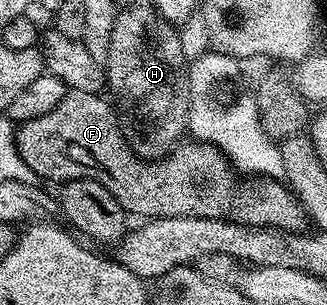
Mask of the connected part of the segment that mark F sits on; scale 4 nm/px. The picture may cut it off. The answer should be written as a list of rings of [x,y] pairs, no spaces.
[[[94,90],[67,91],[63,100],[52,110],[40,114],[39,117],[21,121],[16,128],[16,139],[18,154],[33,175],[35,172],[46,180],[58,180],[57,182],[76,178],[100,182],[100,186],[109,190],[116,198],[116,202],[120,202],[120,206],[131,217],[216,216],[239,224],[249,224],[251,228],[283,228],[285,232],[301,232],[308,224],[302,203],[281,179],[258,178],[253,181],[255,184],[241,184],[237,180],[239,177],[232,171],[231,162],[225,153],[210,143],[179,143],[169,153],[170,164],[151,162],[139,156],[116,115],[116,108],[113,108],[104,97],[97,96]]]

